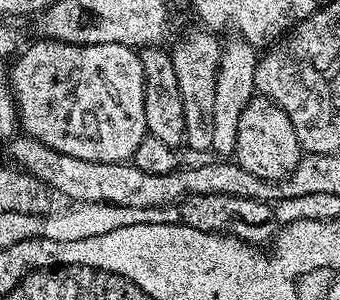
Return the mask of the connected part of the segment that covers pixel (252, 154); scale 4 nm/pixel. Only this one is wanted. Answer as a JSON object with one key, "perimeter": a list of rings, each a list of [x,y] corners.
{"perimeter":[[[254,95],[243,109],[239,118],[238,138],[235,142],[235,160],[243,167],[243,171],[251,171],[251,175],[259,175],[259,179],[268,181],[281,181],[301,162],[303,150],[301,140],[295,135],[295,127],[291,119],[287,119],[287,111],[279,107],[271,99]]]}

